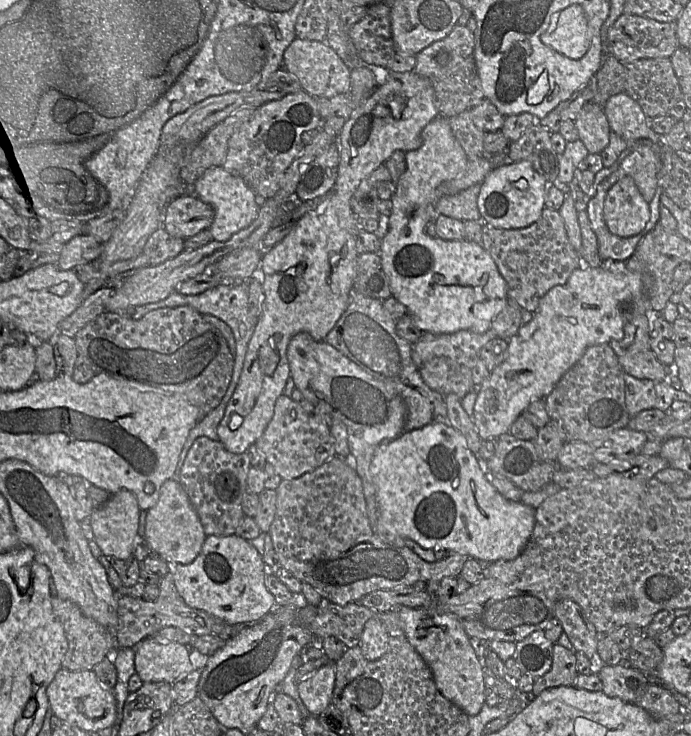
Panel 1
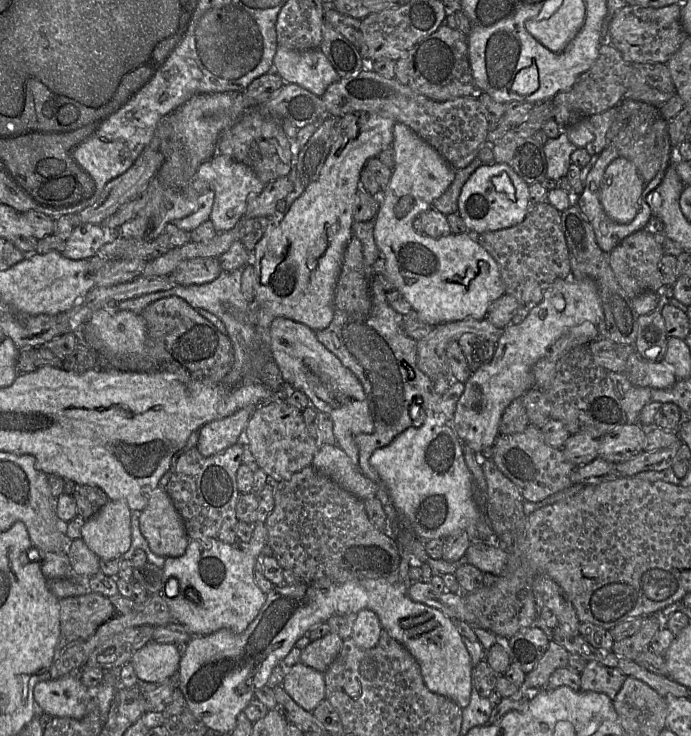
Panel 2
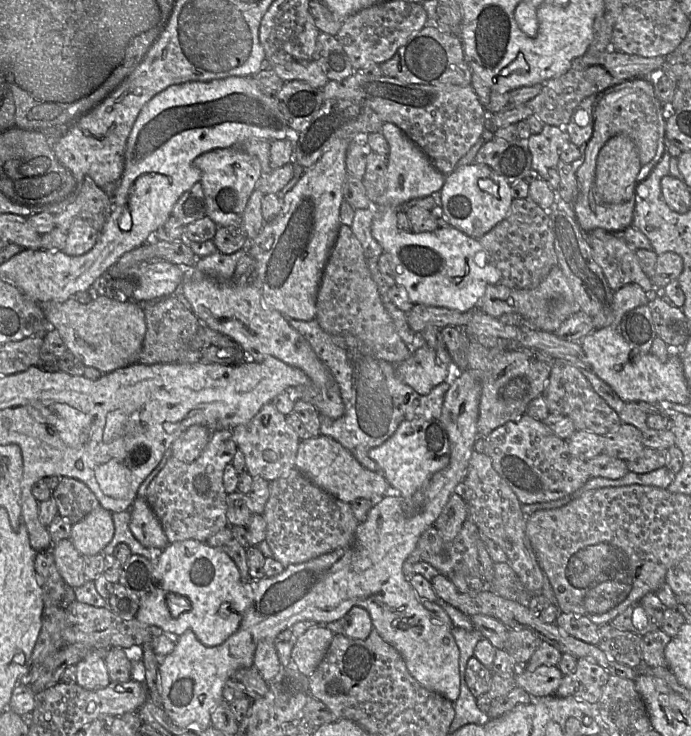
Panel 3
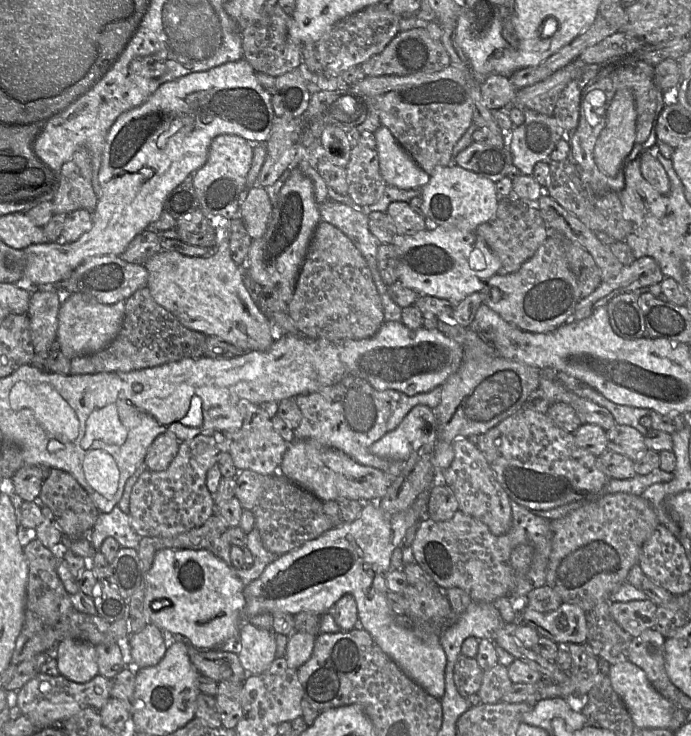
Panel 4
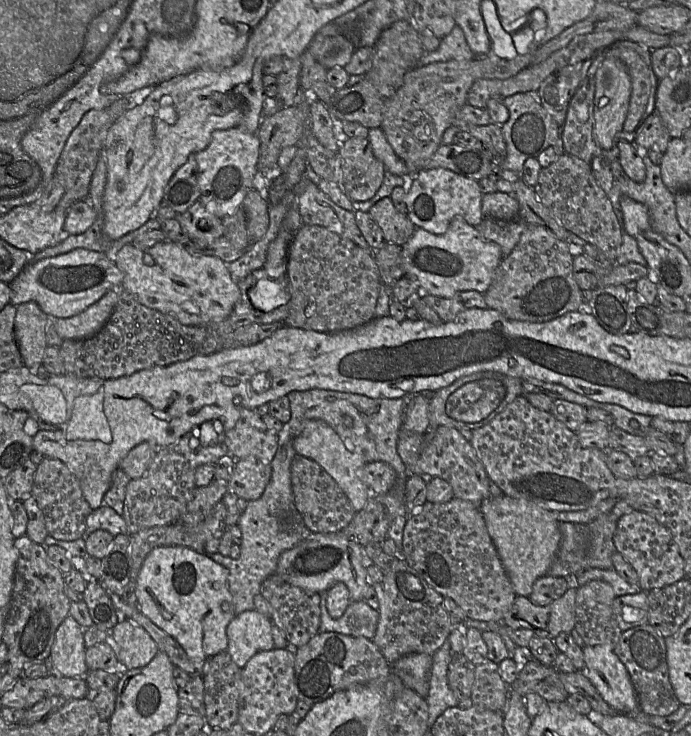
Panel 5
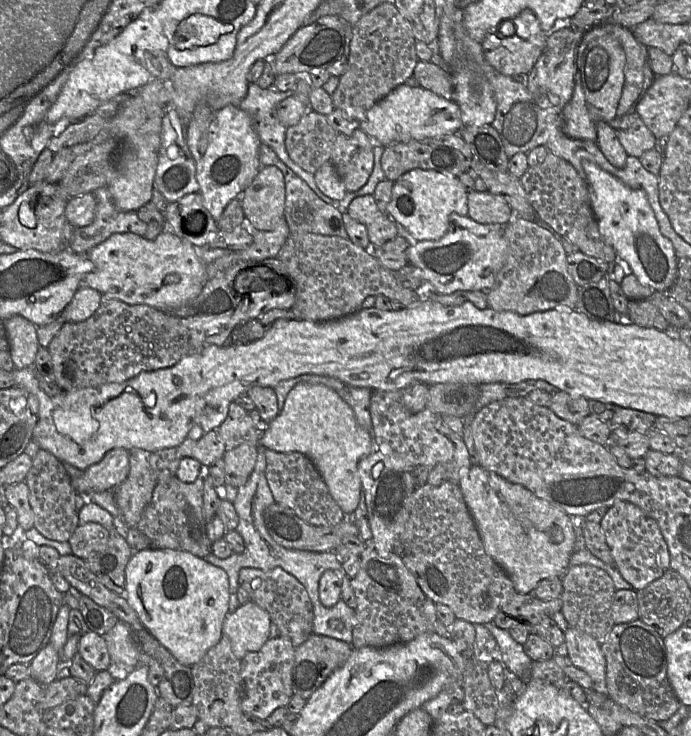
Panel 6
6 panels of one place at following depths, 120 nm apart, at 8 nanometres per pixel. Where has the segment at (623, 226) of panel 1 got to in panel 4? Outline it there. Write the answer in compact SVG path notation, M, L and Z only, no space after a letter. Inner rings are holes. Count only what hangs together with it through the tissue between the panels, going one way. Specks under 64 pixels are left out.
M627 88L619 89L608 105L605 126L594 147L594 161L601 173L614 177L624 169L624 161L634 147L635 136L633 93Z

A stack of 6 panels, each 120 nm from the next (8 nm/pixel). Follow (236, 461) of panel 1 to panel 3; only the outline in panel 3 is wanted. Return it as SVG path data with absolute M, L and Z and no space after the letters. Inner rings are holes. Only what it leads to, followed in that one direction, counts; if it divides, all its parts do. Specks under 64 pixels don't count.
M231 429L214 430L195 461L188 463L170 457L149 483L145 498L159 519L169 544L183 540L205 542L229 526L226 517L228 493L224 489L223 473L237 450Z

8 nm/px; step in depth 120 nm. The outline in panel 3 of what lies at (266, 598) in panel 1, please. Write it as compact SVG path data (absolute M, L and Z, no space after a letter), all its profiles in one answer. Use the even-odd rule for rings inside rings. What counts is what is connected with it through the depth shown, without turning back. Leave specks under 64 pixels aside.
M183 540L168 544L155 561L153 578L153 590L141 600L135 619L167 635L179 637L186 631L192 631L208 647L221 645L232 636L253 602L252 584L242 579L235 562L222 550L203 541Z

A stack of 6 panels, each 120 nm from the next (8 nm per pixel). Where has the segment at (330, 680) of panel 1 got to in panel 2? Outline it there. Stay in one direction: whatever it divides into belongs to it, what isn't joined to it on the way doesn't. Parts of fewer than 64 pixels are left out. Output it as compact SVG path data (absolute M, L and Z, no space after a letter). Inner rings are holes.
M301 662L288 668L281 685L299 706L309 712L325 699L324 672Z

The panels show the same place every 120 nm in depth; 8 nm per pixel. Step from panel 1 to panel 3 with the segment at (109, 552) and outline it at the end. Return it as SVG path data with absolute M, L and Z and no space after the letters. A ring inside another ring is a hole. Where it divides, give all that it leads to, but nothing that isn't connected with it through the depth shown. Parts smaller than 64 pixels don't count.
M99 506L83 520L73 523L69 540L82 555L98 555L111 542L114 531L112 512Z

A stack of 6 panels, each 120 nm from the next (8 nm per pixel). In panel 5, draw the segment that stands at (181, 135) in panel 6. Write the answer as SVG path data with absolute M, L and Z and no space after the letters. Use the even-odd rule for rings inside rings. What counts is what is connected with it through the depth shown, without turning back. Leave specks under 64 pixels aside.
M191 155L174 173L165 187L160 205L170 207L176 214L185 212L199 199L197 162Z

